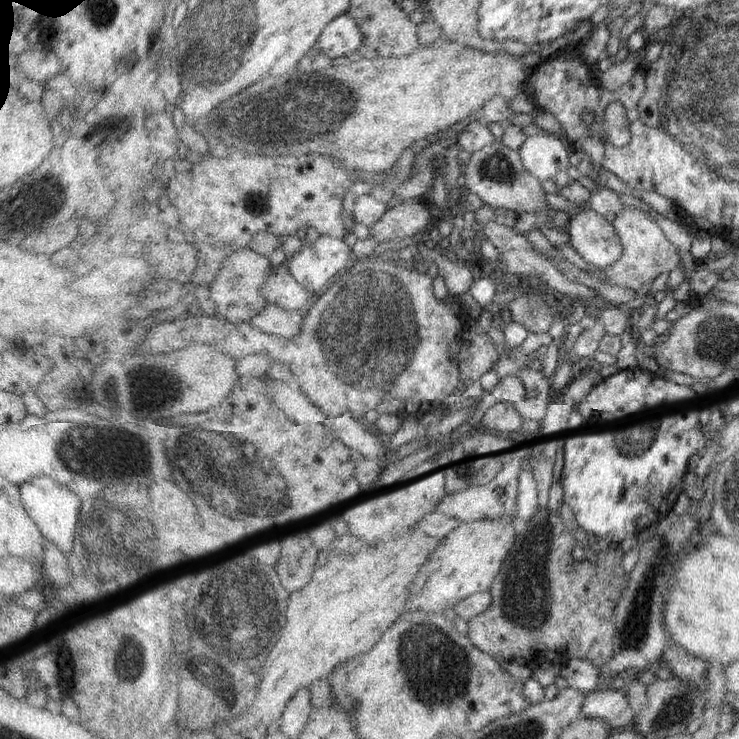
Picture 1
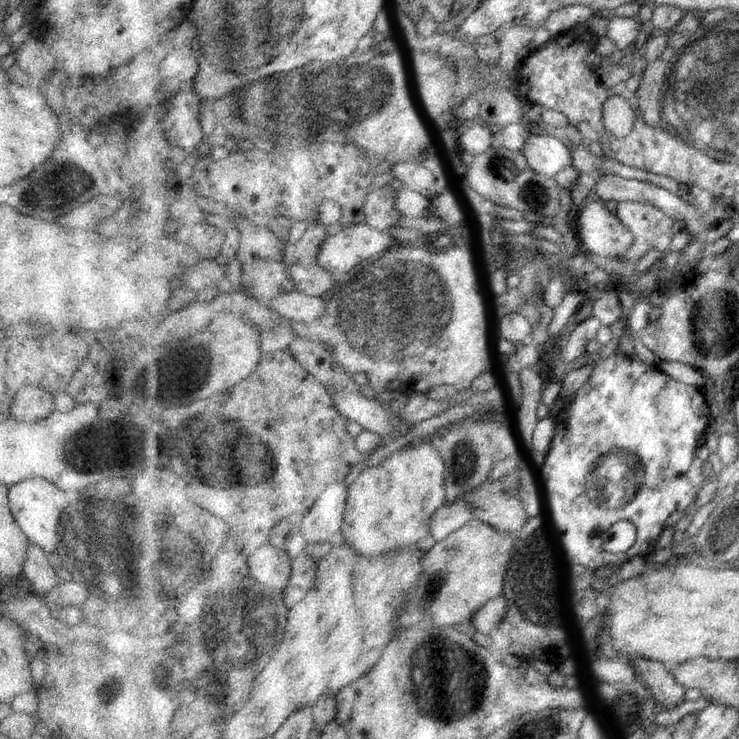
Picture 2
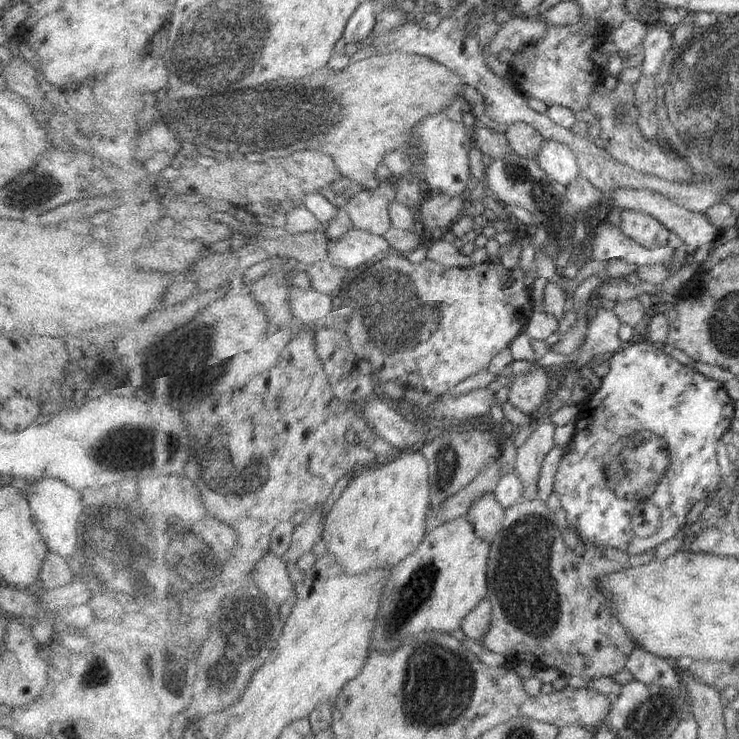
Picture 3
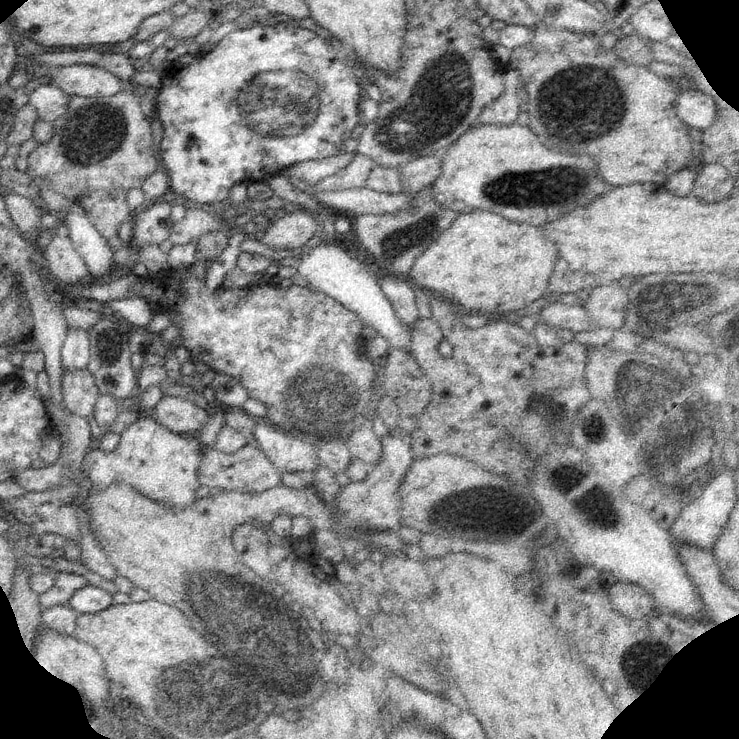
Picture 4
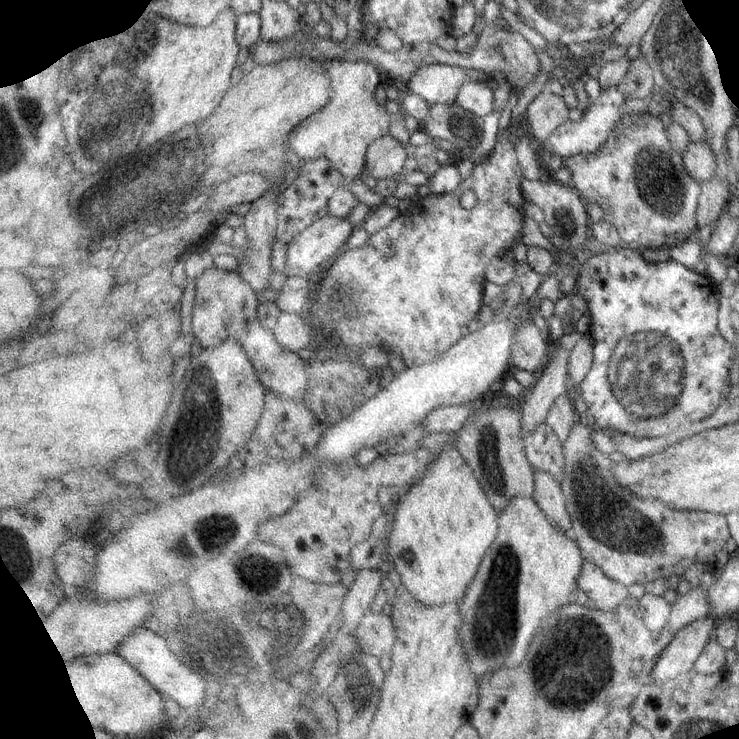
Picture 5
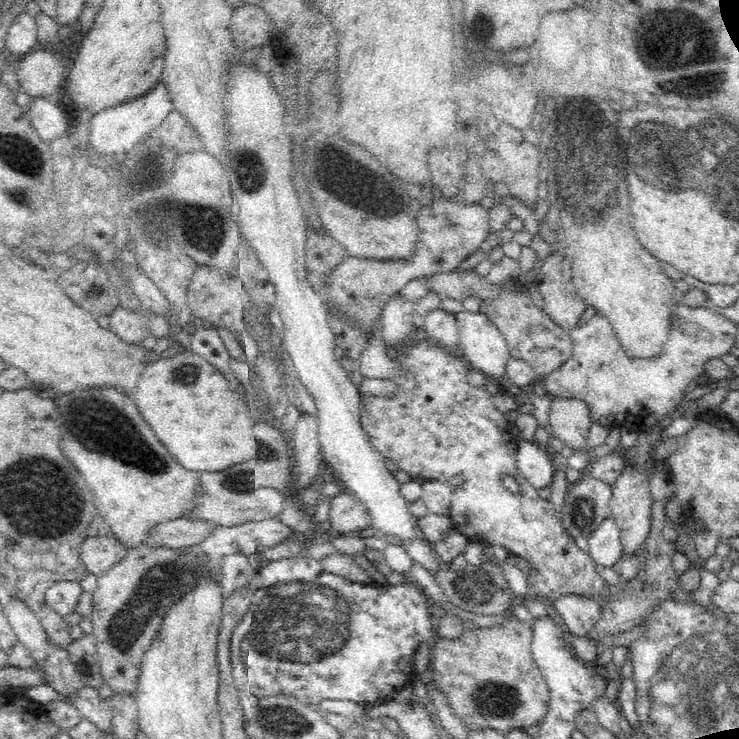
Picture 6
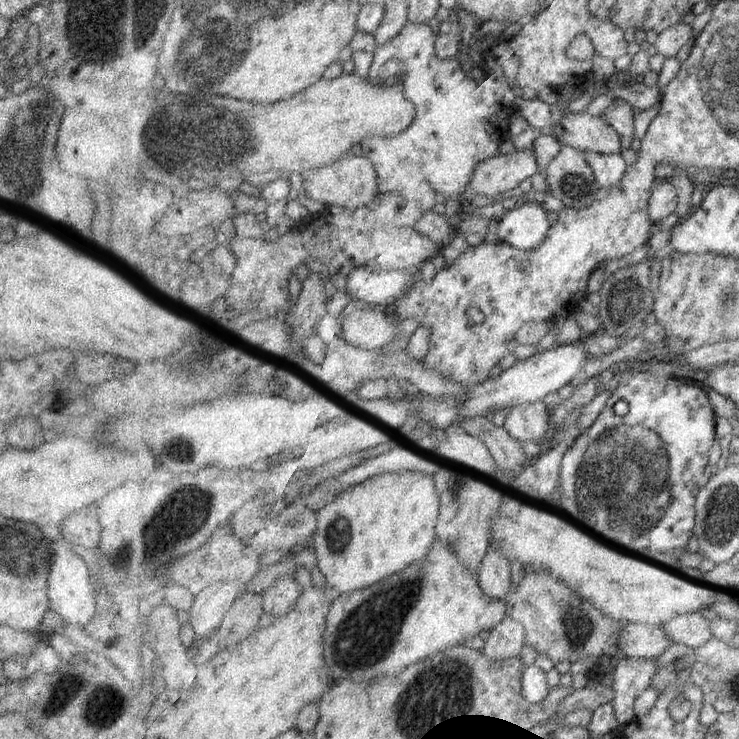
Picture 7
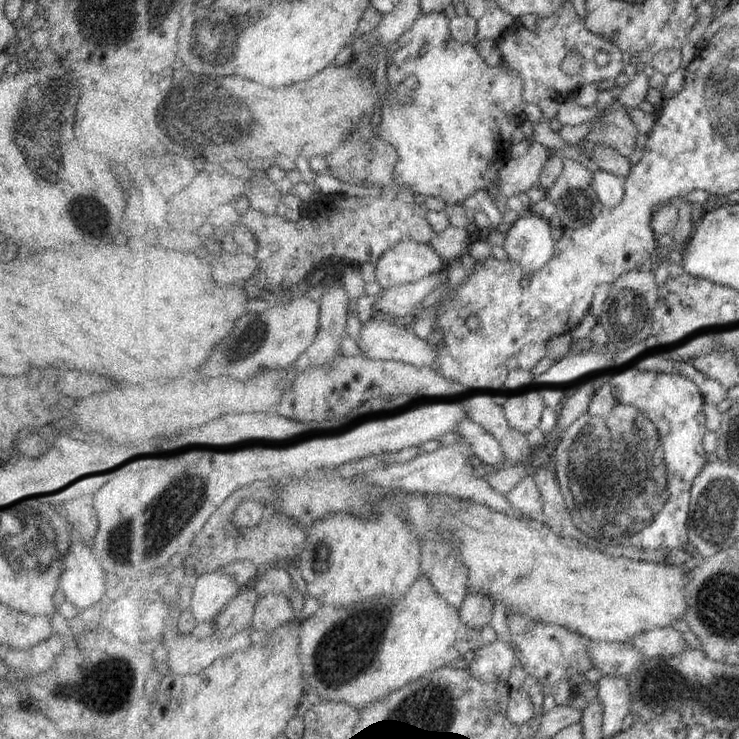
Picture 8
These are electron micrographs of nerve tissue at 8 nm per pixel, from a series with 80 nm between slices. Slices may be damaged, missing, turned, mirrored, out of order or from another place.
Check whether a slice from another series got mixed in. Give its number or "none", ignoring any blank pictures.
none

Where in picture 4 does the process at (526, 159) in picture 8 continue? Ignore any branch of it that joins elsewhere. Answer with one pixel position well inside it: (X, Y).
(177, 413)

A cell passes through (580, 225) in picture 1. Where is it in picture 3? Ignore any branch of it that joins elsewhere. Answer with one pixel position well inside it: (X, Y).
(610, 248)

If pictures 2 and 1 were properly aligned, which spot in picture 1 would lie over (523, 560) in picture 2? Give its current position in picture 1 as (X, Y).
(514, 558)

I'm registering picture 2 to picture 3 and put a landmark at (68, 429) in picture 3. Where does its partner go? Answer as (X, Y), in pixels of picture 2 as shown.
(58, 430)

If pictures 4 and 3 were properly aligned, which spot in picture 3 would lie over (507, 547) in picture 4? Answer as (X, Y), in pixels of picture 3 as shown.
(138, 353)

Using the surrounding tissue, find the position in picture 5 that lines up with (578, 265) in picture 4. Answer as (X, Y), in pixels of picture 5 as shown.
(415, 611)

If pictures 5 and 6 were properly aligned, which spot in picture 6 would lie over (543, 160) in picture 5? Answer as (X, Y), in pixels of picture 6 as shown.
(534, 588)

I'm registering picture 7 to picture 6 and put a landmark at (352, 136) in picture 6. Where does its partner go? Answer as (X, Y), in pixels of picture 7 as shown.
(163, 338)

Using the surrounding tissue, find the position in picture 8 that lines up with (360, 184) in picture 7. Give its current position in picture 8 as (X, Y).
(375, 166)

